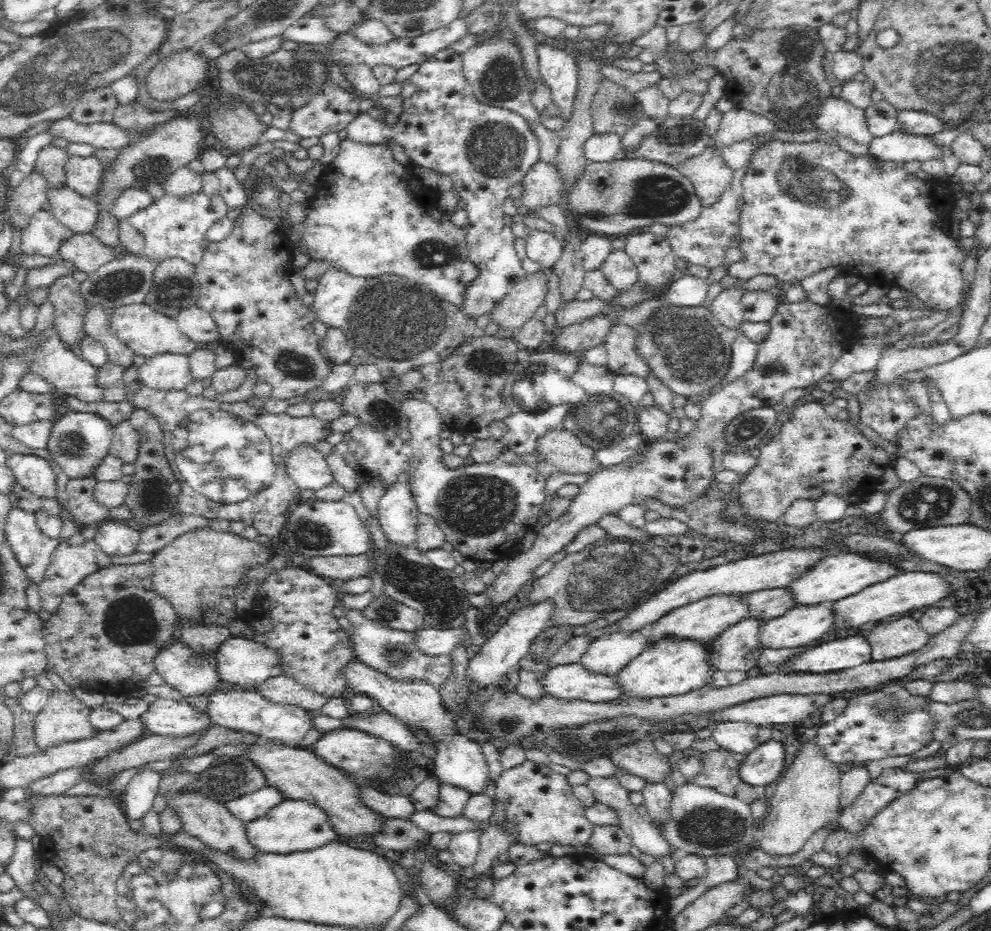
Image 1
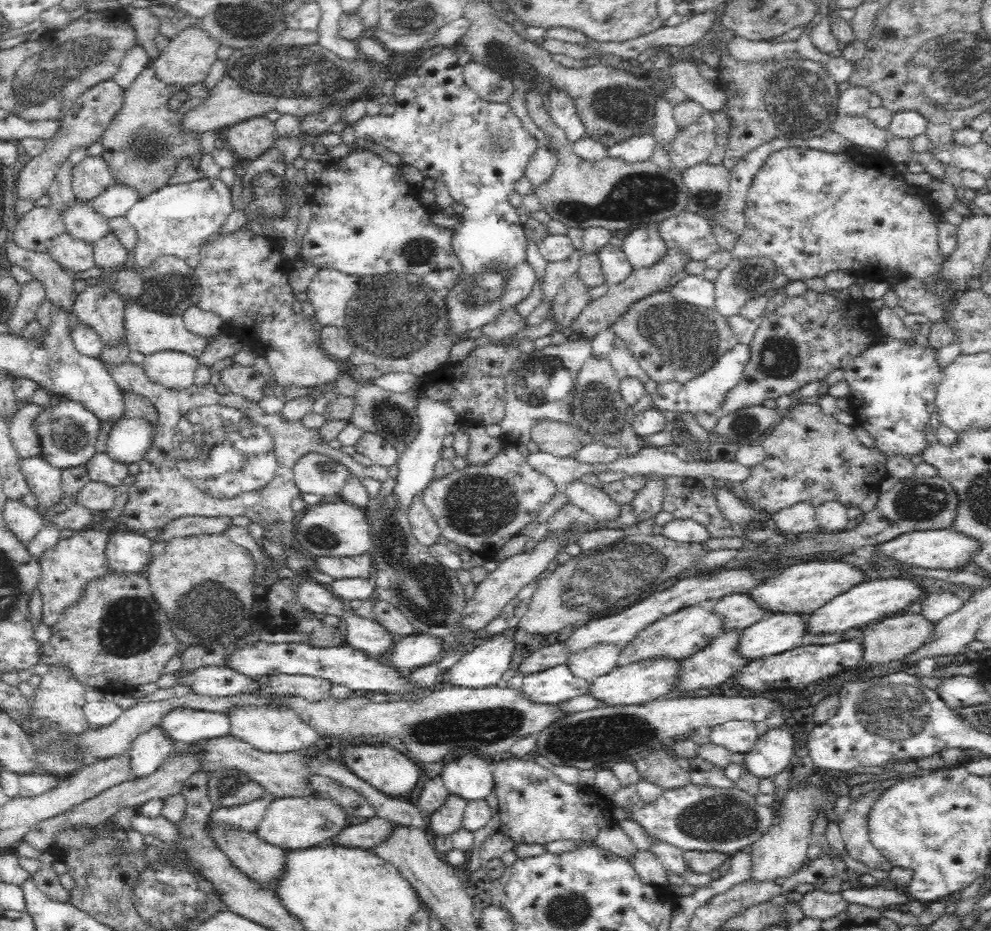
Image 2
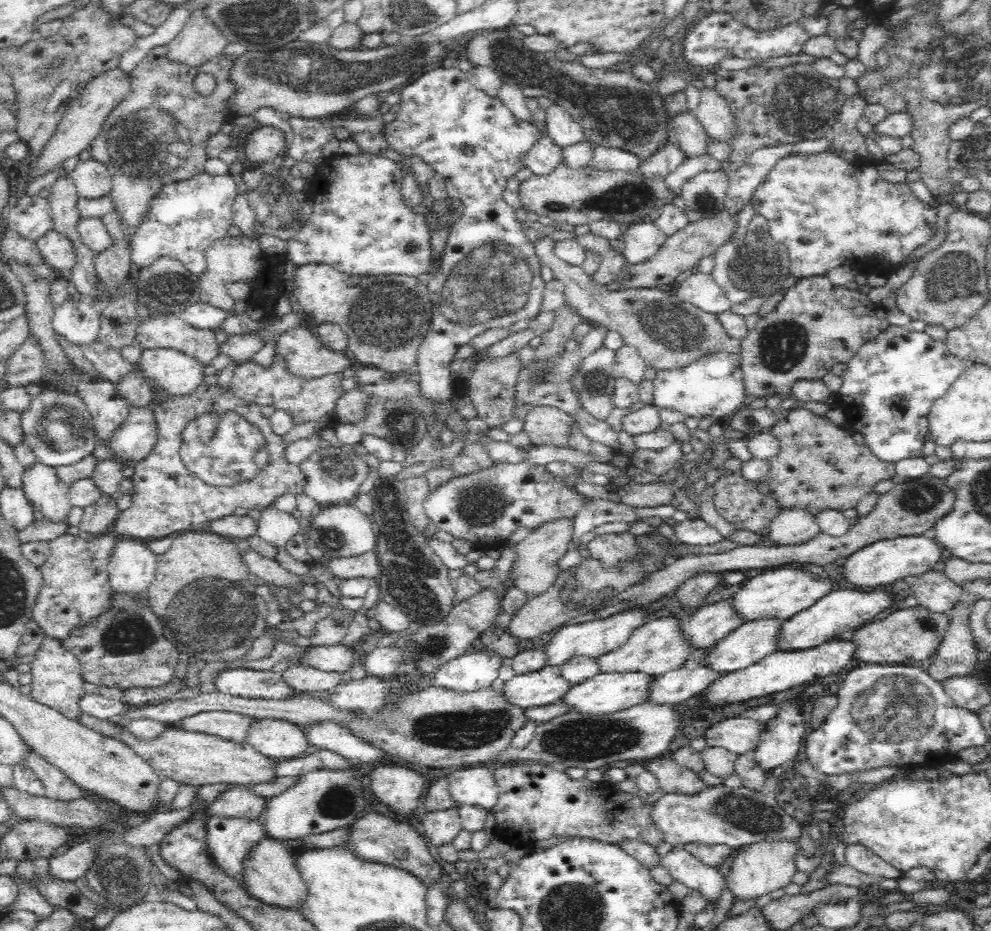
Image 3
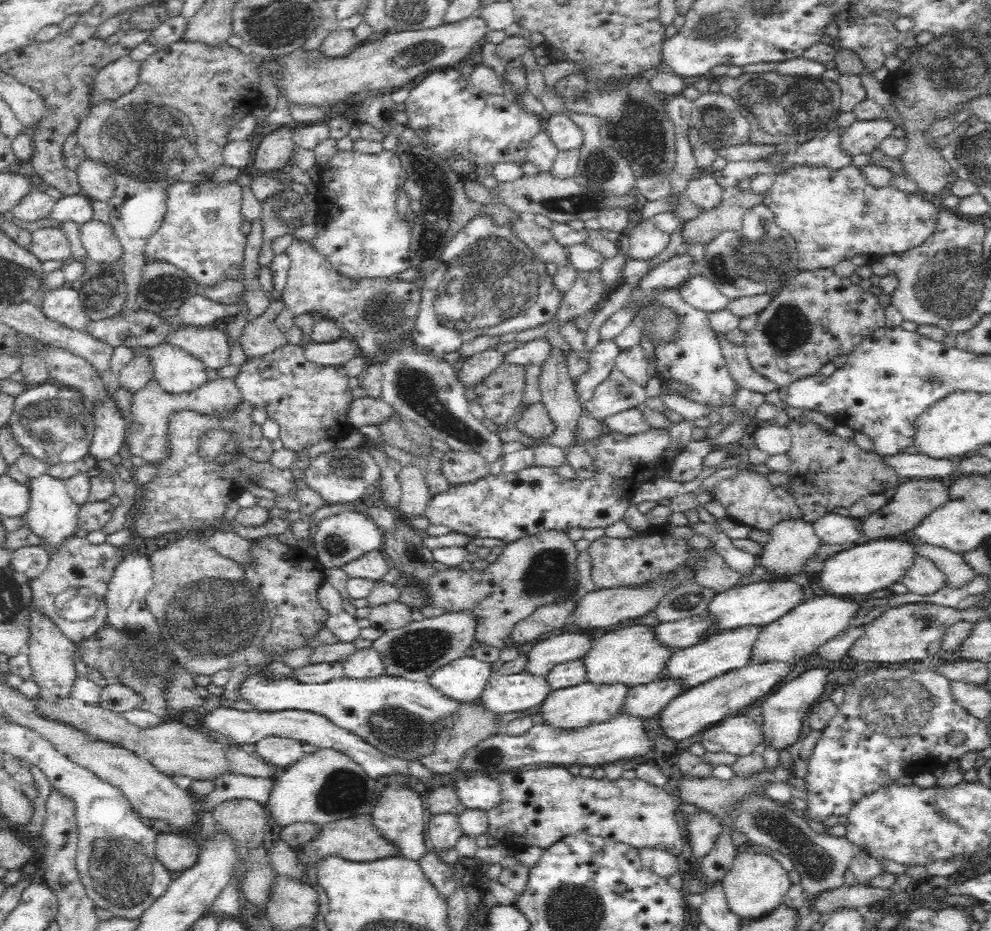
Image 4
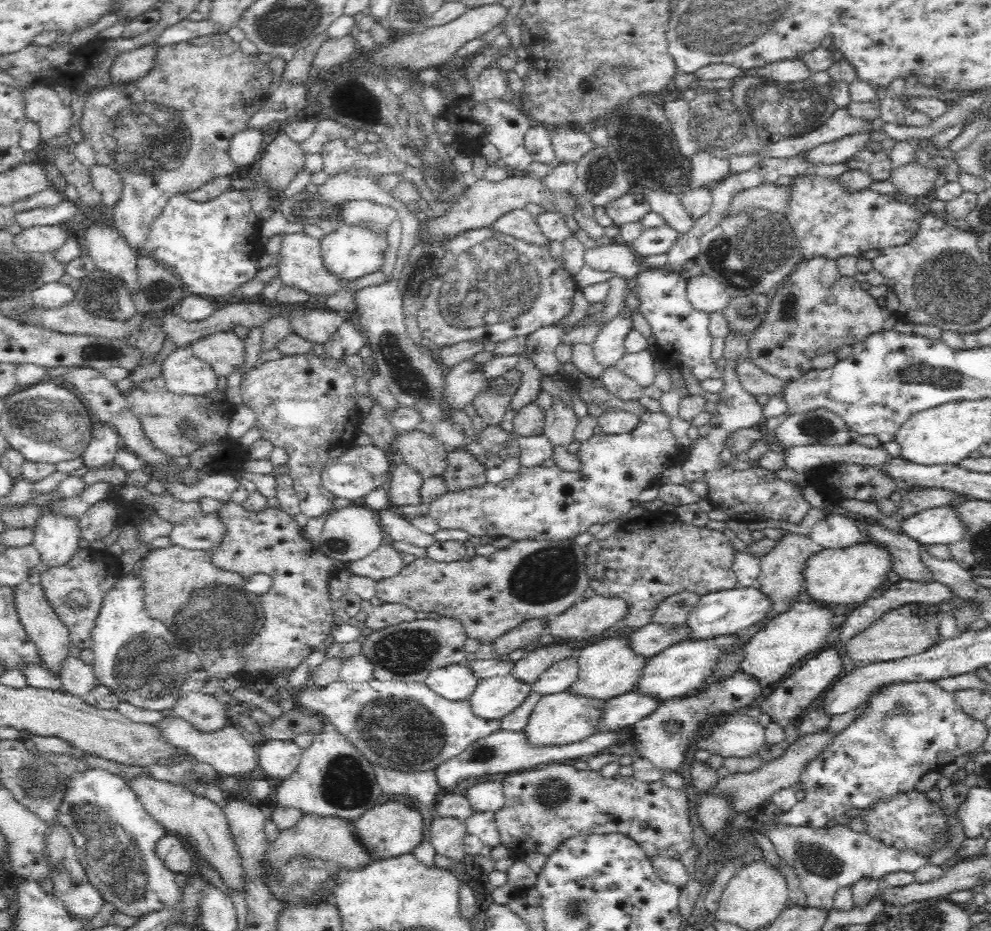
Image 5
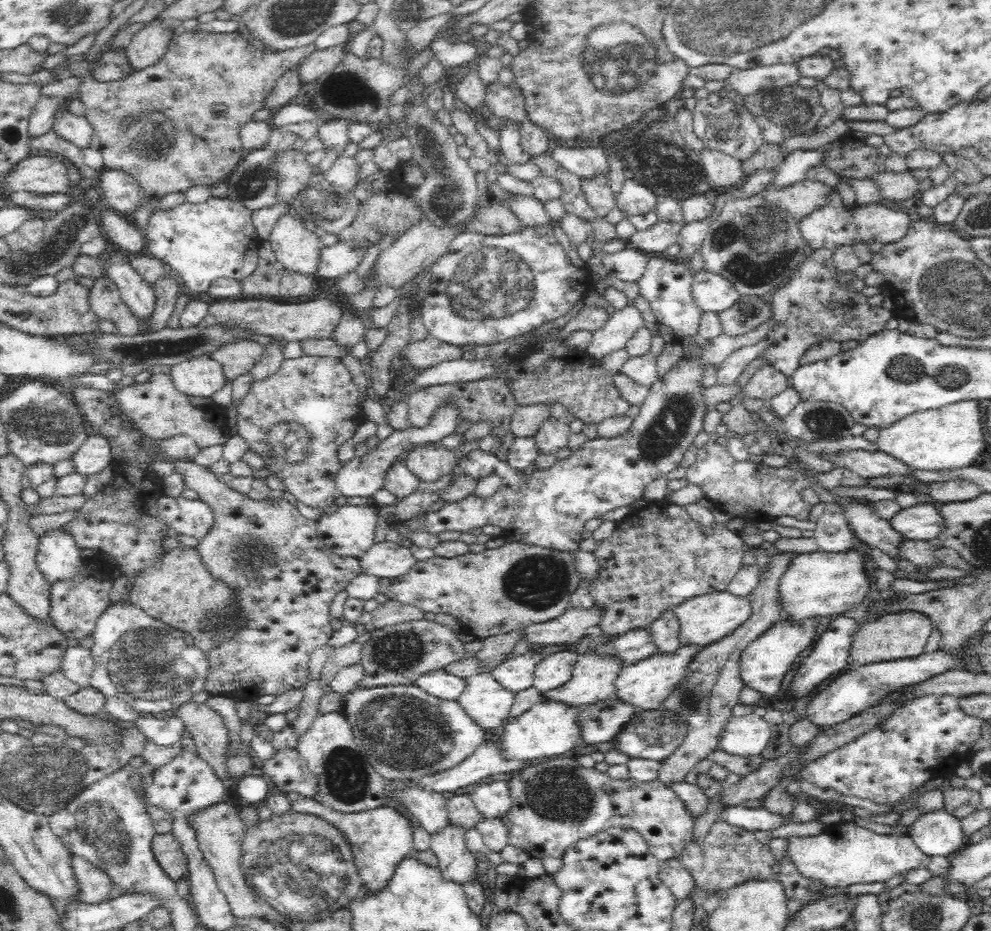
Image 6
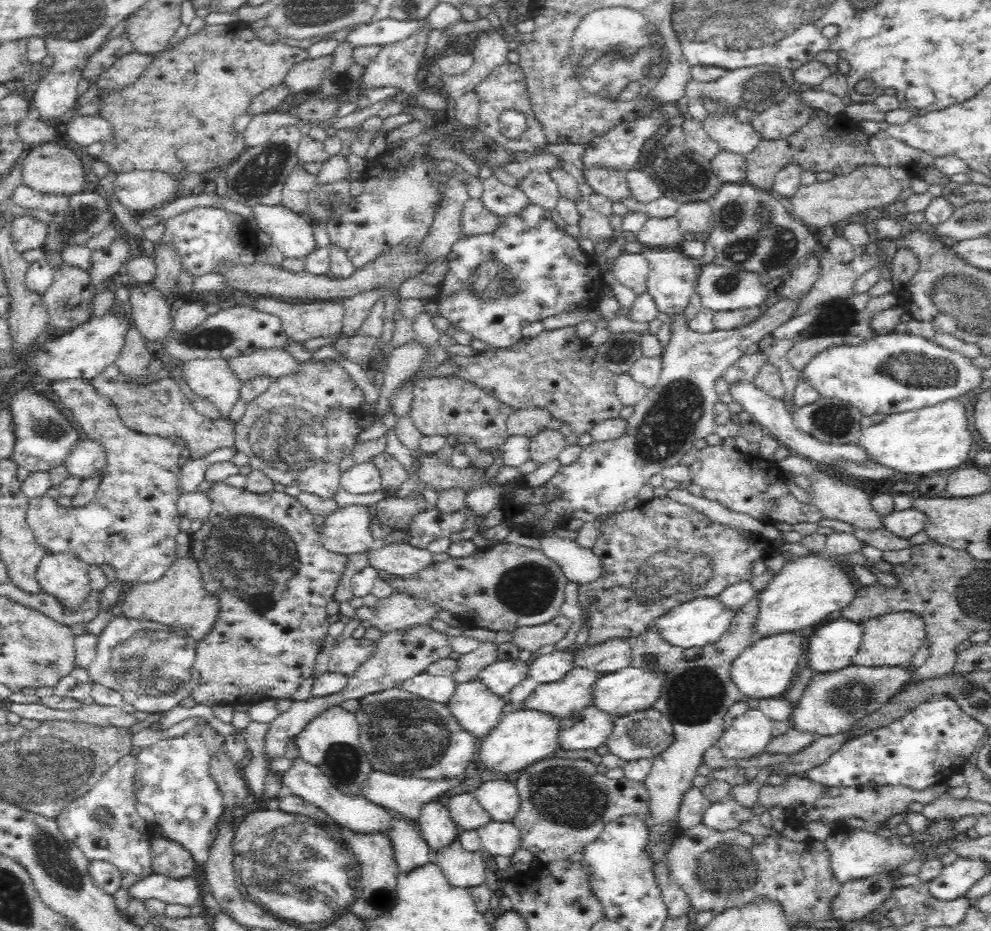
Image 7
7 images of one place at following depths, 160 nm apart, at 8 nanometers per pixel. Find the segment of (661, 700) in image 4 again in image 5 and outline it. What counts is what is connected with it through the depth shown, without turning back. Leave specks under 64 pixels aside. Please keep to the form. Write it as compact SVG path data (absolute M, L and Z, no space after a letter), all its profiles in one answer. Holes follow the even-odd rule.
M632 690L603 702L601 720L597 732L616 732L630 727L650 716L658 708L658 699Z

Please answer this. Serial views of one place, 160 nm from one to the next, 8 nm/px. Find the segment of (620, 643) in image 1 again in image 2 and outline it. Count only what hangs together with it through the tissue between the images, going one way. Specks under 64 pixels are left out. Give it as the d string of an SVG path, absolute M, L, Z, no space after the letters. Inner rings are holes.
M600 643L583 651L568 656L566 666L576 678L584 678L589 683L604 676L618 667L618 656L622 649L614 644Z

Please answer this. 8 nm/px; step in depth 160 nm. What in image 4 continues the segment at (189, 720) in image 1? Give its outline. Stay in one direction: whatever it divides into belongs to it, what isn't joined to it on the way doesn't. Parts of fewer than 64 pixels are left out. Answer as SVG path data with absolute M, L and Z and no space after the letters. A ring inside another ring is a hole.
M219 707L208 712L204 718L200 718L200 723L206 726L211 732L216 732L216 736L234 743L234 745L256 744L266 738L266 736L276 736L278 738L290 738L298 740L303 745L311 744L318 749L334 749L338 753L346 754L352 761L360 765L366 775L377 780L390 774L410 775L418 778L422 783L430 783L435 774L428 771L419 761L395 759L392 756L380 754L378 750L367 744L360 736L356 736L342 728L336 727L330 720L315 712L288 709L281 711L260 712L256 709L241 711L233 708Z

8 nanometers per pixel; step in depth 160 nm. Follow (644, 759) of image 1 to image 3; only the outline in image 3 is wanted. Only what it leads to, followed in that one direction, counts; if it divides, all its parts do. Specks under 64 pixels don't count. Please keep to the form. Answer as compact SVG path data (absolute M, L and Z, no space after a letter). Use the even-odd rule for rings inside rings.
M658 757L645 769L657 778L659 788L668 794L694 796L694 794L698 795L698 792L710 788L696 773L678 765L670 757Z

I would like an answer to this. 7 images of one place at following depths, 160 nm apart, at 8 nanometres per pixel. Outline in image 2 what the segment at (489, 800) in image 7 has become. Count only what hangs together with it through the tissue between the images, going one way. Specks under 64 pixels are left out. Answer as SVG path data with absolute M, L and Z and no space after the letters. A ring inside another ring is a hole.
M462 756L446 762L441 778L448 793L468 801L484 800L495 788L493 763L480 756Z

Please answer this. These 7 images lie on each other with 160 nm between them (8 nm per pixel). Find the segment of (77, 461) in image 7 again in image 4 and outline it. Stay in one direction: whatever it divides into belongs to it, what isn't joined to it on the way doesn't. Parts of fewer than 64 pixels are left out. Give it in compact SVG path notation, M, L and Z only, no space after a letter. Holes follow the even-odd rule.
M110 397L94 406L95 430L89 453L96 460L109 459L125 442L126 422Z

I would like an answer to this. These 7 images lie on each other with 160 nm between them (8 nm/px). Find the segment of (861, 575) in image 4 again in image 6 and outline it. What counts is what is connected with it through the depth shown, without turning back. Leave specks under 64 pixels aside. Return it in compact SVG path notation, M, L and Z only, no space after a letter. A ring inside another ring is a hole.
M852 548L844 552L812 552L797 554L786 568L784 576L778 584L778 602L784 606L782 618L786 621L799 621L814 619L816 616L826 616L832 619L850 610L856 604L860 604L866 598L870 590L870 579L864 571L864 555Z

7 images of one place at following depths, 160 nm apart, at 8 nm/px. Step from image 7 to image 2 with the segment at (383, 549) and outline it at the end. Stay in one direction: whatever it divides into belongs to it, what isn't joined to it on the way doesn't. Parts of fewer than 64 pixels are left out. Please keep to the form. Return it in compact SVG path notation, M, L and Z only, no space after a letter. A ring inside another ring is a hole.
M369 553L353 557L315 557L312 564L324 574L329 574L334 580L343 578L365 578L370 576L373 560Z

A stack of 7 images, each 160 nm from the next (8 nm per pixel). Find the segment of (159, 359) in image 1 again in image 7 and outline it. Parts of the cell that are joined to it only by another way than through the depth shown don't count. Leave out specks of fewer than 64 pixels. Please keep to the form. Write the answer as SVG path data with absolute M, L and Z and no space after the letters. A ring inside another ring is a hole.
M194 359L179 366L190 389L215 404L222 419L229 419L243 383L234 375L227 359Z

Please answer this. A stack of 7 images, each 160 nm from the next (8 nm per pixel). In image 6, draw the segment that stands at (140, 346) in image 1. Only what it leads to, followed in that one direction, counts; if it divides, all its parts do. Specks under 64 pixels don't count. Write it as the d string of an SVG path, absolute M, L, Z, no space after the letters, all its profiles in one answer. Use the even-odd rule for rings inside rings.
M240 339L210 353L209 356L221 364L226 381L232 382L242 374L248 374L254 363L261 358L264 345L248 339Z

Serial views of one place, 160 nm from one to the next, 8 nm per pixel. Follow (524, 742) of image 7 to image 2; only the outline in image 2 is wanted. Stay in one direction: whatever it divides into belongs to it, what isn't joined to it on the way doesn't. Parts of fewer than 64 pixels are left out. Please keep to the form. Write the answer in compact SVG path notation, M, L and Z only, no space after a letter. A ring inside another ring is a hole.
M654 658L616 667L604 676L594 678L587 692L606 707L642 705L650 700L665 697L678 684L680 664L682 660Z

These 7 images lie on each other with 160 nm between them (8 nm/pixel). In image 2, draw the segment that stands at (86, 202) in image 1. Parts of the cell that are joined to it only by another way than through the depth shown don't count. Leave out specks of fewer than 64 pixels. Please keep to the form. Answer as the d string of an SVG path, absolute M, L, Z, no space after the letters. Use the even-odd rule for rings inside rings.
M74 201L73 206L62 211L61 215L66 232L76 240L94 245L110 231L108 219L85 201Z

